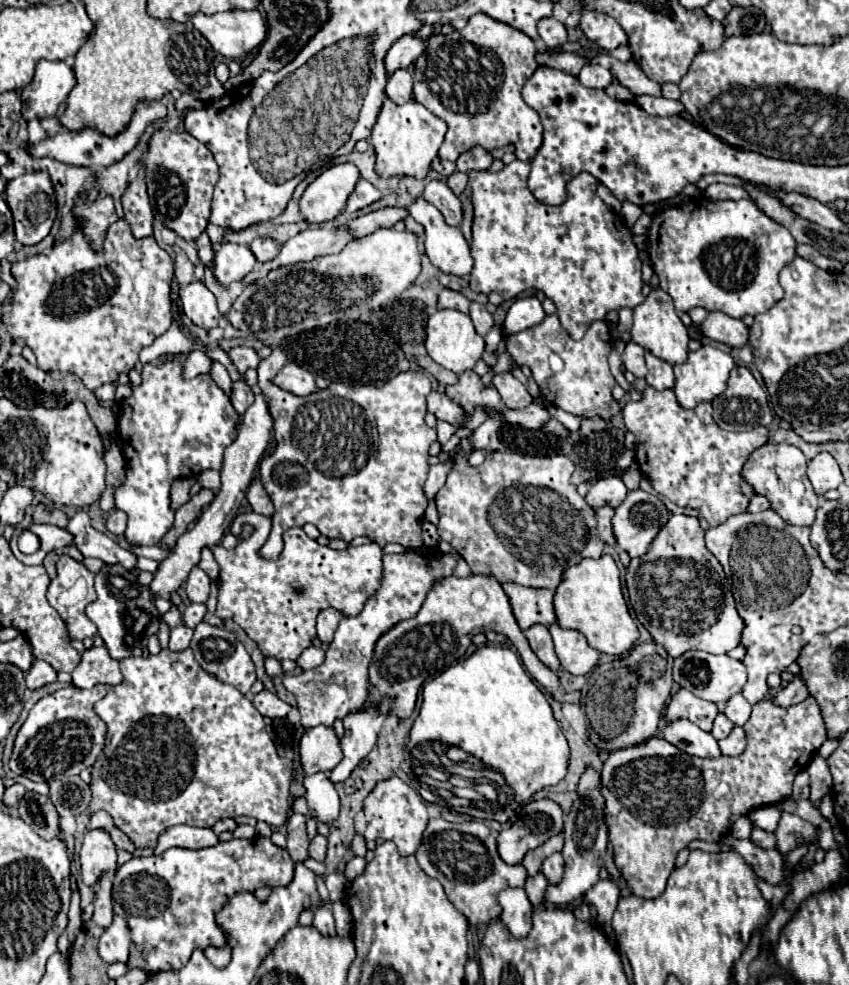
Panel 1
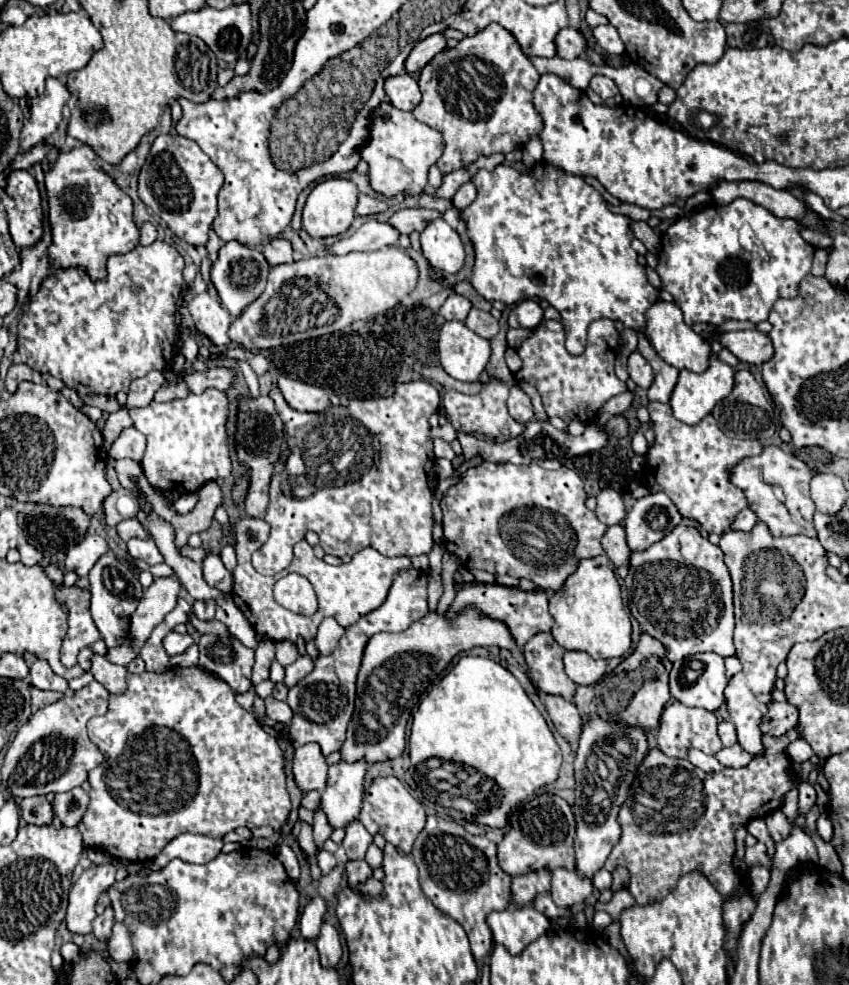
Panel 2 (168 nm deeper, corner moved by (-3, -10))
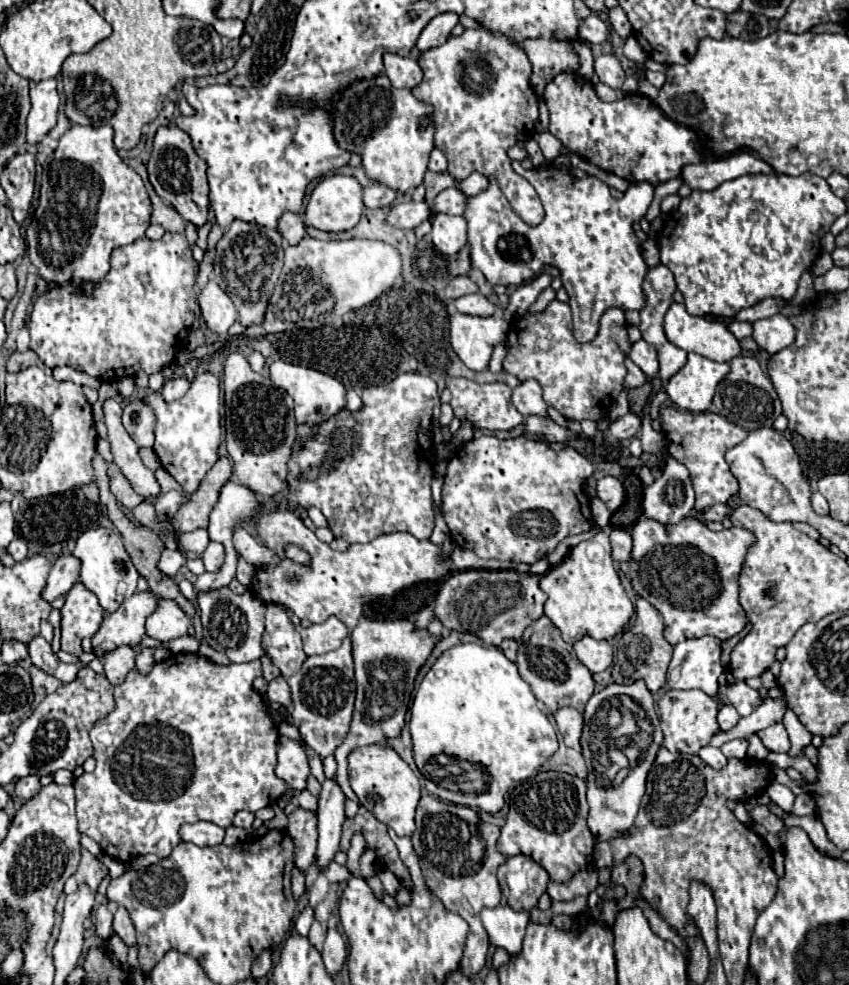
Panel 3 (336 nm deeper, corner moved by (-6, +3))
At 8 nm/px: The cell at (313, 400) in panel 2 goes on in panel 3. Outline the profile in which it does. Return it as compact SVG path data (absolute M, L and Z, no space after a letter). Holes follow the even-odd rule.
M278 359L270 365L270 379L274 381L274 385L282 387L294 399L294 413L296 413L298 425L318 427L318 423L334 417L338 411L342 411L346 407L346 391L348 389L338 379L334 379L326 373L320 373L316 369L292 365L292 363Z

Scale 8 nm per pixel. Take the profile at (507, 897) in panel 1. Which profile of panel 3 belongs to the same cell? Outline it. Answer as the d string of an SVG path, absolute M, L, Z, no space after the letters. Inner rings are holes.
M504 903L494 909L482 909L480 919L494 947L500 947L510 955L522 951L522 939L528 925L528 911L514 911Z

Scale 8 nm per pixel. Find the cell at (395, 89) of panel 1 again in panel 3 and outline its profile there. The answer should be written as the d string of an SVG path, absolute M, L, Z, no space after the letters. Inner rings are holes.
M384 53L384 71L398 89L412 89L422 81L420 65L414 59L396 53Z

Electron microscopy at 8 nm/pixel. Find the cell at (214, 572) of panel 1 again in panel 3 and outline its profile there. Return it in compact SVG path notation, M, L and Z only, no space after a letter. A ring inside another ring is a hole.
M210 543L202 555L202 561L204 561L204 567L206 571L218 571L224 563L224 547L222 543Z

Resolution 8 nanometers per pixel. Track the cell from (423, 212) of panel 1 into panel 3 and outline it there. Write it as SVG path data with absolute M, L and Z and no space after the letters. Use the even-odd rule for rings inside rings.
M438 213L432 223L432 241L442 255L456 255L466 245L466 219Z

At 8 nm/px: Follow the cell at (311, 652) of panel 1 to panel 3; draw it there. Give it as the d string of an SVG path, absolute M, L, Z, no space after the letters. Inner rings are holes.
M268 605L266 609L266 629L262 635L262 649L270 657L284 677L294 675L306 661L302 649L302 639L290 617L280 605Z

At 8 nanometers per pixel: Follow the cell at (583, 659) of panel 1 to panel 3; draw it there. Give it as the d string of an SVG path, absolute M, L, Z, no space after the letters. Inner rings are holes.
M582 637L580 641L576 641L574 653L592 673L606 671L612 665L614 657L612 645L608 641L596 641L592 637Z

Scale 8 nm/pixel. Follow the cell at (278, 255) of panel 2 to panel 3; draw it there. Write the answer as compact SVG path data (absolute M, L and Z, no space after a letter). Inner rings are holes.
M284 213L278 223L278 231L290 245L298 245L300 239L306 235L306 225L298 213Z

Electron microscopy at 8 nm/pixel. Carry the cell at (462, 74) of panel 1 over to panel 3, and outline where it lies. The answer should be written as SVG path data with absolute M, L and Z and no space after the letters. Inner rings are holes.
M466 29L460 37L450 37L444 45L424 51L418 59L418 65L424 71L424 79L412 89L412 93L418 101L432 105L432 113L430 117L426 117L426 123L422 127L430 123L436 127L434 143L448 159L448 173L456 181L466 179L474 171L496 179L502 193L510 201L512 209L528 225L542 223L544 207L534 187L524 177L518 177L514 173L514 169L510 167L510 157L508 157L508 149L512 145L516 145L522 139L532 137L534 125L538 121L538 97L530 85L532 67L524 49L520 45L512 45L506 35L490 33L486 29Z

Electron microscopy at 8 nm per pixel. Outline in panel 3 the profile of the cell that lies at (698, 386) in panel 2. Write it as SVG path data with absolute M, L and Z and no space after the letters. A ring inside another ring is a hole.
M688 353L688 363L668 379L666 393L680 409L694 413L708 411L716 385L728 371L728 363L718 363L698 353Z

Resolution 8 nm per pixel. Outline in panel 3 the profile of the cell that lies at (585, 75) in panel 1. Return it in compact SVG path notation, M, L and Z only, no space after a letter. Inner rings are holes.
M600 55L600 57L596 57L594 71L600 77L600 81L606 83L612 89L620 89L624 79L626 79L624 69L622 69L620 61L614 55Z

